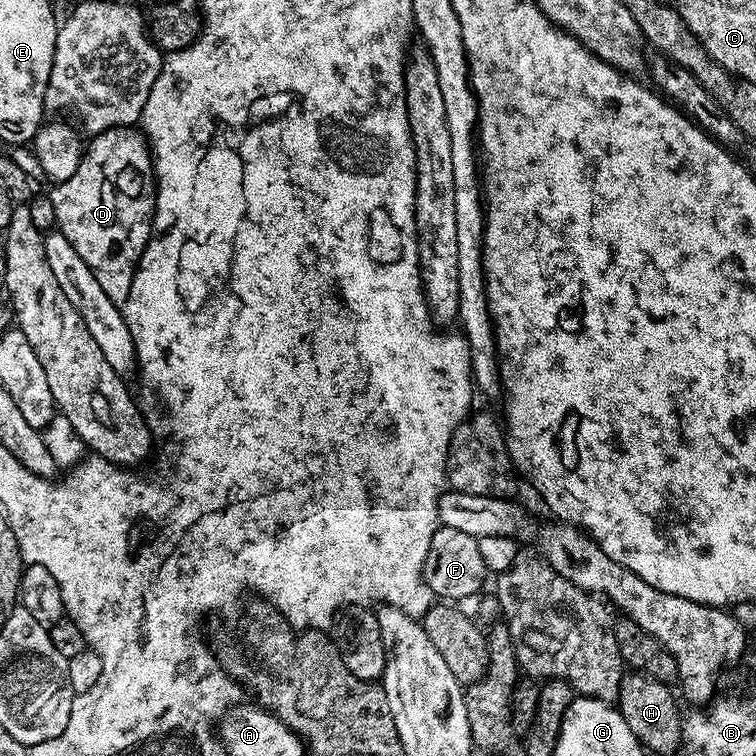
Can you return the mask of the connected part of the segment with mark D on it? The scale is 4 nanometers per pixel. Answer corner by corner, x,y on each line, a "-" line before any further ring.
132,126
106,129
88,141
80,157
78,170
74,170
70,178
59,181
55,185
56,189
51,189
55,227
66,236
82,261
93,271
107,297
116,305
123,306
134,282
136,266
146,250
148,239
152,237
152,211
156,208
152,150
143,131

